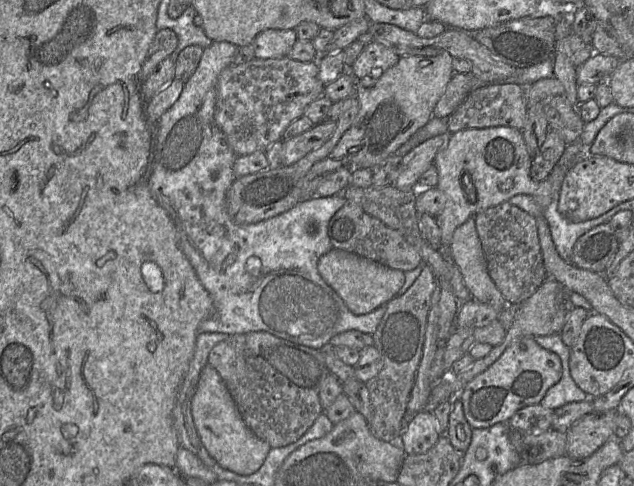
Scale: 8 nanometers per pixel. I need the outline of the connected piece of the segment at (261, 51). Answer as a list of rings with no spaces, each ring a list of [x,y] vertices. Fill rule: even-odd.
[[[268,29],[259,33],[251,45],[256,58],[271,59],[288,56],[296,41],[295,29]]]

